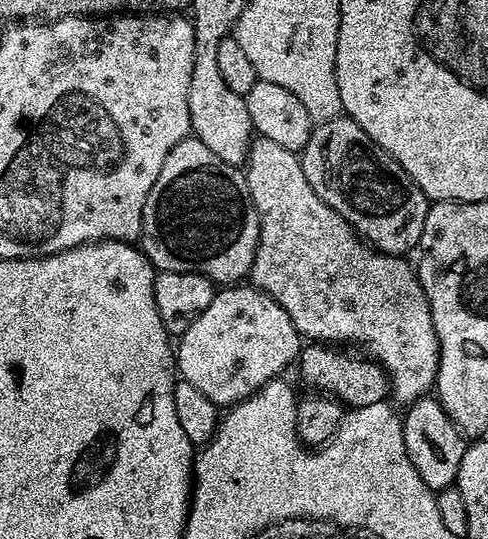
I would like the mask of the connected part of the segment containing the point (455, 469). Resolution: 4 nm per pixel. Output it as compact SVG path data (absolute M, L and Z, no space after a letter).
M421 397L410 403L406 410L407 414L402 415L405 452L409 452L409 460L413 460L417 476L421 476L428 488L436 492L445 489L446 486L456 485L461 468L461 456L465 456L468 439L455 427L453 420L449 420L442 404L434 397Z

